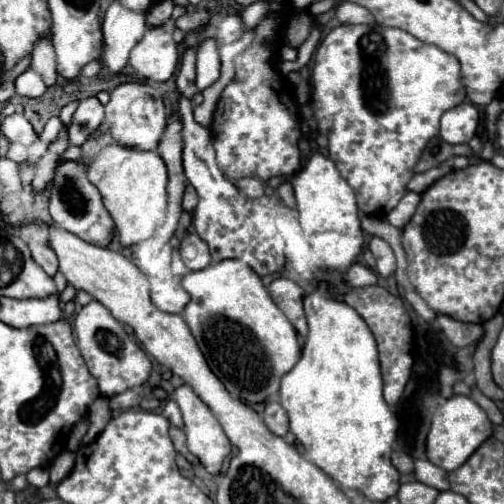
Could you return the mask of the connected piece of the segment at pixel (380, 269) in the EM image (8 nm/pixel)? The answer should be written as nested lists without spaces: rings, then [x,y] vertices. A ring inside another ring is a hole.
[[[373,237],[369,241],[369,249],[377,259],[377,273],[383,275],[383,277],[393,275],[395,273],[395,257],[393,257],[393,251],[391,251],[389,243],[385,243],[379,237]]]

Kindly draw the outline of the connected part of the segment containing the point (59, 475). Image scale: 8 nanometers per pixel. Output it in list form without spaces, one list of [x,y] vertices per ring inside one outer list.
[[[65,451],[61,453],[49,467],[51,471],[51,483],[61,483],[73,469],[75,465],[75,453],[73,451]]]

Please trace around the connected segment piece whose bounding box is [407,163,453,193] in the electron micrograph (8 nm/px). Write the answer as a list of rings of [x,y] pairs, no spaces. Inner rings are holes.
[[[449,163],[445,165],[439,165],[439,167],[433,167],[425,173],[417,173],[413,175],[413,179],[407,183],[407,191],[413,191],[413,193],[423,193],[431,183],[435,183],[437,179],[445,177],[449,171],[453,171],[453,167]]]

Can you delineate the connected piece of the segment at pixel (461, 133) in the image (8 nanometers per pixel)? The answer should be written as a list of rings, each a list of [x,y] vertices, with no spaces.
[[[461,103],[453,109],[449,109],[441,117],[441,139],[457,145],[457,143],[469,143],[479,127],[479,111],[473,103]]]

